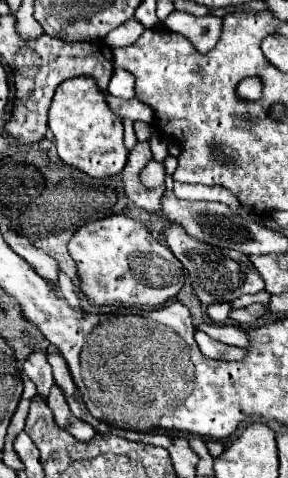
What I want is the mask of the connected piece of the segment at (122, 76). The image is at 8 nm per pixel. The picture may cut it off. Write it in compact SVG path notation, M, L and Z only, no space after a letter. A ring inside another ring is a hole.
M117 69L109 81L109 93L121 99L133 99L135 97L135 77L127 73L125 69Z

